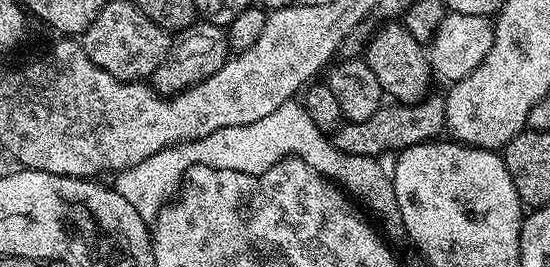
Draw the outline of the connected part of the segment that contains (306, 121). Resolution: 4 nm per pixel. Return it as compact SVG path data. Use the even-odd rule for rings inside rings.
M296 100L274 108L270 116L262 116L262 120L254 120L254 124L218 128L218 132L210 132L210 136L167 146L162 152L142 160L142 164L134 164L119 171L115 175L114 189L118 196L123 196L133 206L134 212L138 212L138 216L142 216L144 222L151 224L155 222L160 209L176 197L190 168L209 166L247 174L261 174L289 156L312 163L316 171L325 178L331 178L349 195L357 194L358 197L365 198L372 205L373 212L384 217L384 222L388 225L389 239L405 237L398 196L394 196L394 184L389 171L380 167L381 159L350 156L342 152L333 145L329 135L323 134L318 124L314 124L314 120L306 116L303 105Z

